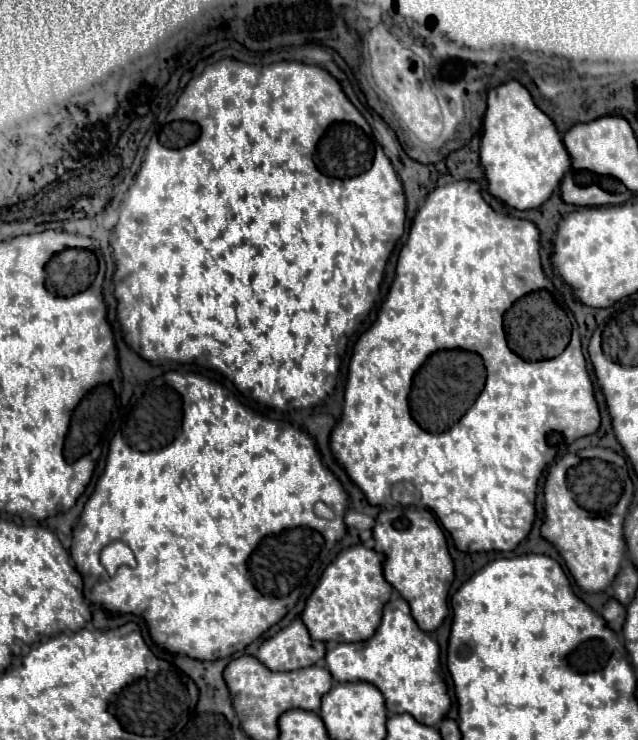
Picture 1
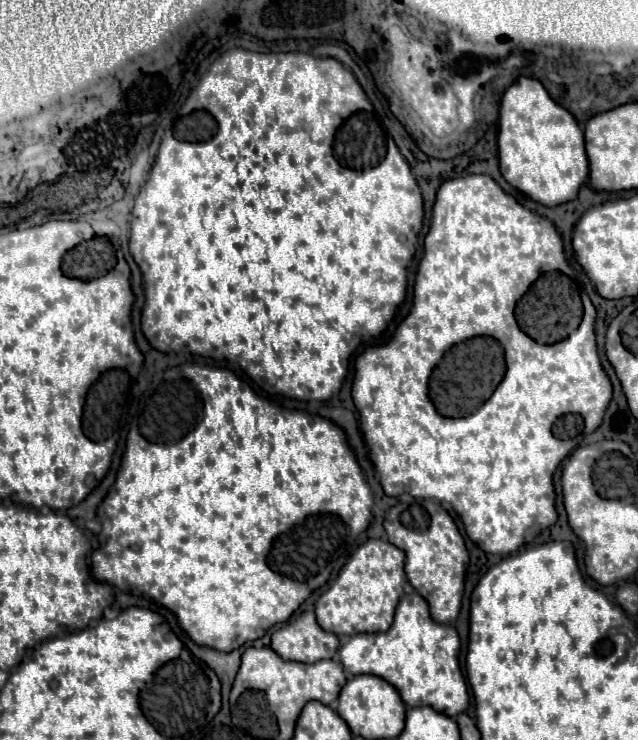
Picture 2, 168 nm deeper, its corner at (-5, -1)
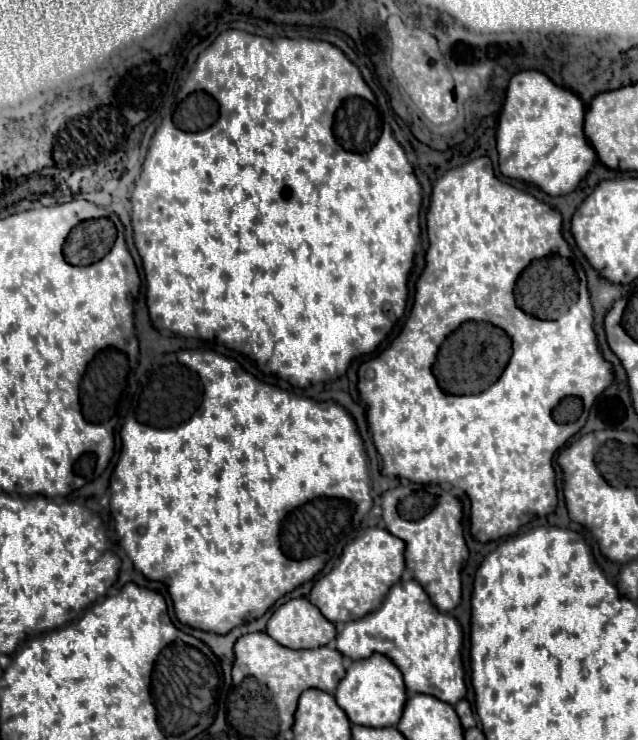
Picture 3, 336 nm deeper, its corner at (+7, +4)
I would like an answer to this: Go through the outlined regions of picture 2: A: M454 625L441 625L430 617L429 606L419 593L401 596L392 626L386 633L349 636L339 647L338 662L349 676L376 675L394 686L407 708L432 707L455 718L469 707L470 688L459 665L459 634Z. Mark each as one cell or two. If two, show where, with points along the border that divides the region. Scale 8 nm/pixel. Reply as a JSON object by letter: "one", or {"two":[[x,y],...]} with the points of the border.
{"A":"one"}

